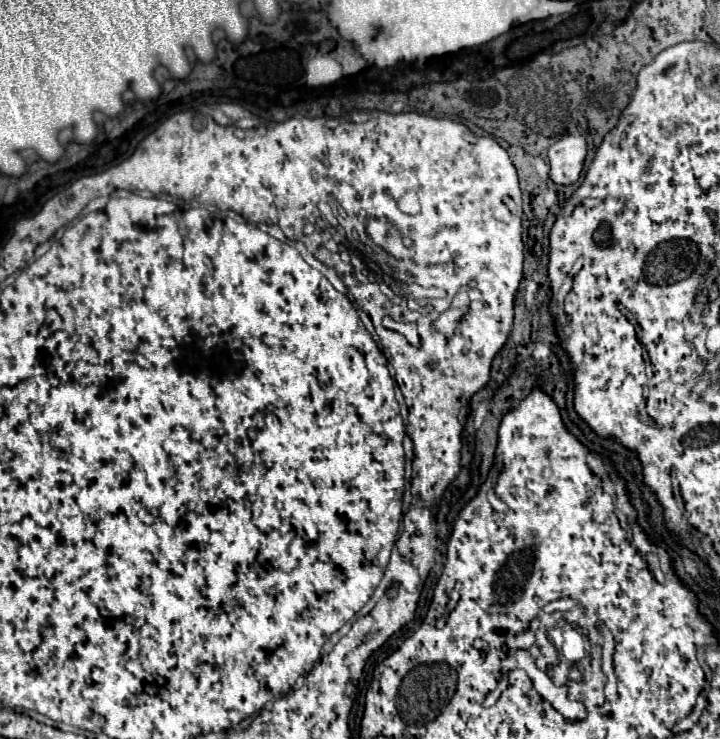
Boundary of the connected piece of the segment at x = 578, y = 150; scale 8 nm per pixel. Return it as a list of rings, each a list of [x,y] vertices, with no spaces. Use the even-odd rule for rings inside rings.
[[[564,135],[548,149],[550,179],[558,185],[576,183],[586,159],[586,141],[580,135]]]

